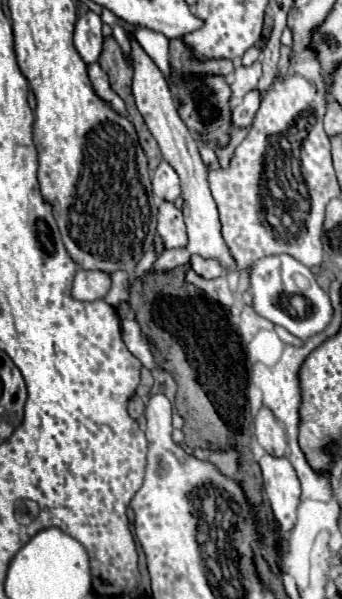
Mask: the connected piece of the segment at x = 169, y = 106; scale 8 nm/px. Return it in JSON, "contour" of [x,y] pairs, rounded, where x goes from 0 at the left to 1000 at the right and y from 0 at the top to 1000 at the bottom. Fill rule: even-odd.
{"contour":[[[374,55],[374,62],[380,62],[380,75],[386,75],[386,102],[392,102],[392,139],[386,139],[392,165],[398,165],[398,175],[415,189],[439,222],[450,225],[450,232],[468,242],[480,265],[509,279],[509,285],[520,289],[520,295],[532,302],[532,332],[538,332],[532,352],[538,352],[538,369],[550,379],[550,409],[532,416],[485,416],[468,426],[468,432],[450,439],[444,452],[491,452],[491,449],[526,446],[526,442],[550,439],[561,426],[632,432],[655,449],[690,449],[690,436],[643,389],[649,376],[643,376],[632,339],[626,339],[614,312],[608,312],[608,282],[585,265],[579,242],[573,242],[567,229],[556,225],[556,219],[544,219],[544,209],[532,205],[532,199],[520,199],[515,172],[503,165],[503,155],[491,149],[491,139],[485,139],[474,119],[427,92],[427,85],[409,78],[409,72],[398,65],[386,65],[380,55]]]}

